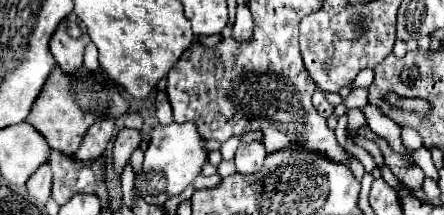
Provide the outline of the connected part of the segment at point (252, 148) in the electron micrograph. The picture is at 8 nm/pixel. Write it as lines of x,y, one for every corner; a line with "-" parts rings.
250,142
250,144
240,144
234,156
236,162
236,170
240,174
256,174
262,168
262,162
266,158
266,150
264,144
260,142

